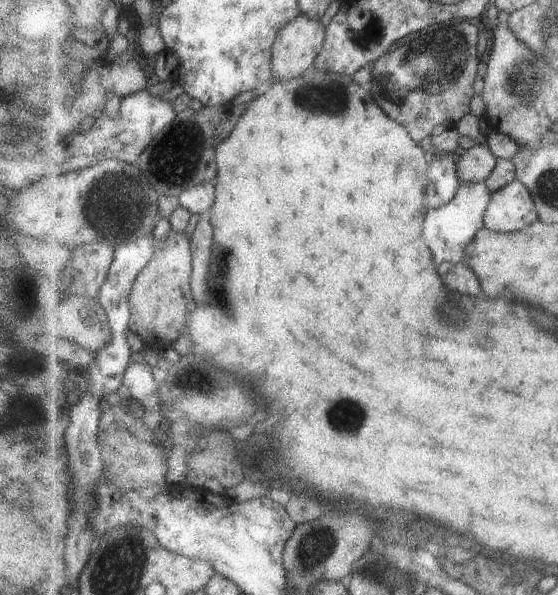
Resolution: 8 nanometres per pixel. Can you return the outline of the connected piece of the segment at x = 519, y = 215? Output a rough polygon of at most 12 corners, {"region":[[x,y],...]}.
{"region":[[517,178],[493,193],[485,227],[521,231],[538,219],[530,189]]}

